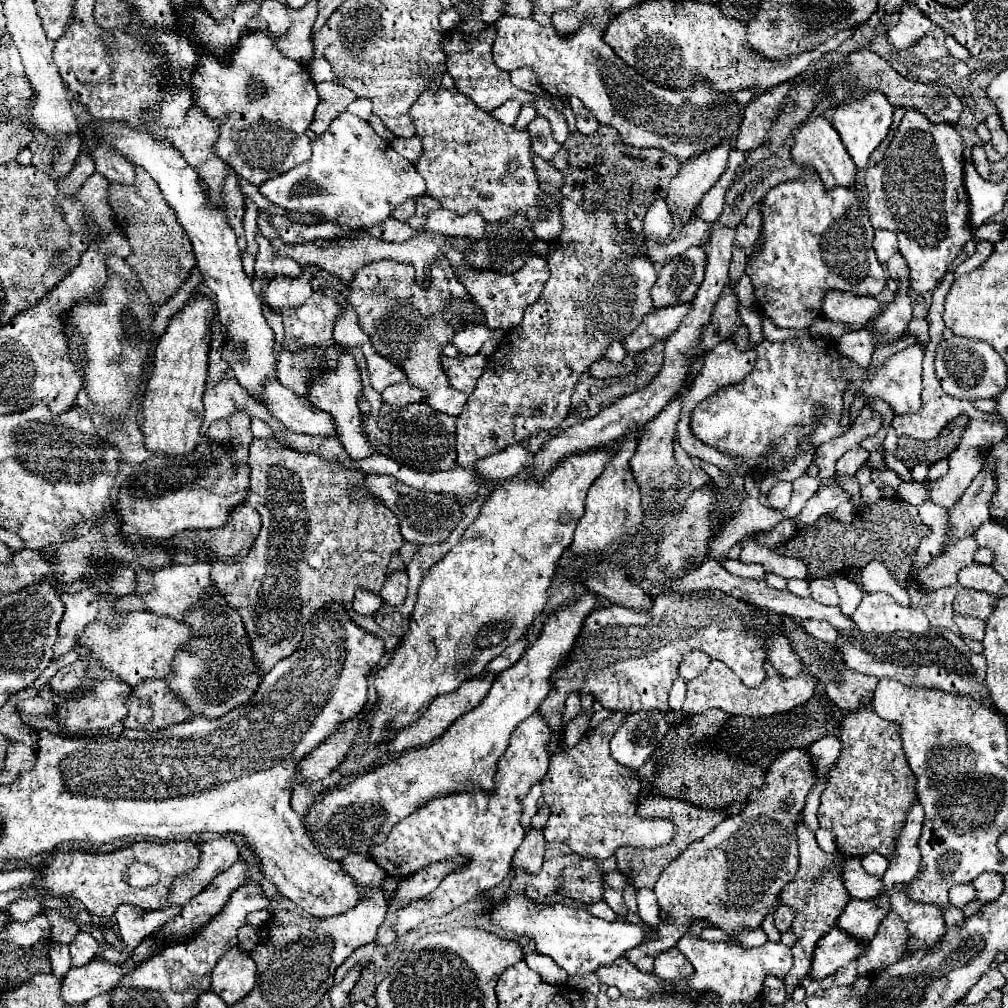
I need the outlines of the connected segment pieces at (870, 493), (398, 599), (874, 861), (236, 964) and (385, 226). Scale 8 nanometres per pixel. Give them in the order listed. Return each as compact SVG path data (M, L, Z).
M873 482L861 487L861 497L868 504L874 504L881 496L881 489Z
M403 570L403 572L387 574L385 586L383 586L379 596L389 606L401 606L405 602L405 598L407 598L407 572Z
M875 852L869 854L869 856L865 856L865 870L867 870L869 874L883 876L885 870L887 870L887 864L889 864L889 860L879 858L879 854L875 854Z
M231 948L219 958L211 972L211 990L221 996L227 1006L237 1004L255 984L255 962L241 948Z
M395 218L383 220L383 222L375 224L375 226L371 226L371 230L367 230L367 232L371 236L375 236L375 238L385 240L385 242L405 242L407 238L411 238L411 236L417 234L407 222L403 224L403 222L395 220Z

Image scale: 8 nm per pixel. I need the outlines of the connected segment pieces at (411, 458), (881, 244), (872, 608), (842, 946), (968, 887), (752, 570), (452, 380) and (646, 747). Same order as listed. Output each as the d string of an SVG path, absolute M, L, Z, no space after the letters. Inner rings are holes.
M425 402L407 404L399 410L399 416L391 426L391 450L395 462L401 462L413 470L453 470L453 438L455 438L455 418L445 416Z
M875 230L875 240L873 240L873 248L877 254L879 262L887 262L893 254L899 252L897 248L897 238L893 232L889 230Z
M885 592L865 594L857 610L851 614L851 620L867 634L887 634L887 632L909 632L925 634L931 624L923 610L903 608L895 602L893 596Z
M831 928L819 942L813 952L813 962L809 970L809 978L823 980L825 976L837 972L851 960L855 960L861 954L861 946L853 942L847 934L841 934L841 930Z
M957 884L957 886L953 886L953 888L949 890L949 900L951 900L951 904L957 906L957 908L963 908L967 902L971 902L971 900L975 900L975 898L977 898L977 896L975 896L973 884Z
M725 560L721 564L725 566L727 572L741 576L741 578L759 578L759 580L765 578L763 566L757 566L757 564L743 564L743 562L737 562L737 560Z
M481 354L457 356L457 358L441 356L441 366L449 378L449 384L455 390L469 396L475 390L477 378L481 376L481 372L485 368L485 356L481 356Z
M649 710L629 714L627 722L623 722L611 738L613 760L629 770L639 770L651 758L653 750L667 734L667 728L663 712Z

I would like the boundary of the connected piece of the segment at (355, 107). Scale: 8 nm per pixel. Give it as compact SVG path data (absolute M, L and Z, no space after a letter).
M357 98L357 100L351 102L351 106L345 108L345 112L361 116L361 120L369 120L369 116L371 116L371 102L363 100L363 98Z

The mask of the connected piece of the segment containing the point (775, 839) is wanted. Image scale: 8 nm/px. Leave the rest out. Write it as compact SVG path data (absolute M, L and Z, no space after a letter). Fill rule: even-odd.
M787 750L781 758L777 758L767 774L763 786L755 788L741 814L725 818L713 834L707 834L701 842L693 842L687 850L679 854L677 860L669 868L663 870L655 884L655 894L659 900L659 908L667 912L665 921L661 920L658 932L655 937L629 950L629 962L641 970L641 972L653 972L653 958L657 958L659 952L675 946L679 940L679 934L685 934L693 920L707 920L711 926L717 926L719 930L727 934L735 934L737 930L747 930L747 928L759 928L773 904L777 902L779 890L793 880L797 874L797 834L793 830L797 828L797 814L805 806L805 798L815 784L815 772L811 758L807 756L807 750Z

